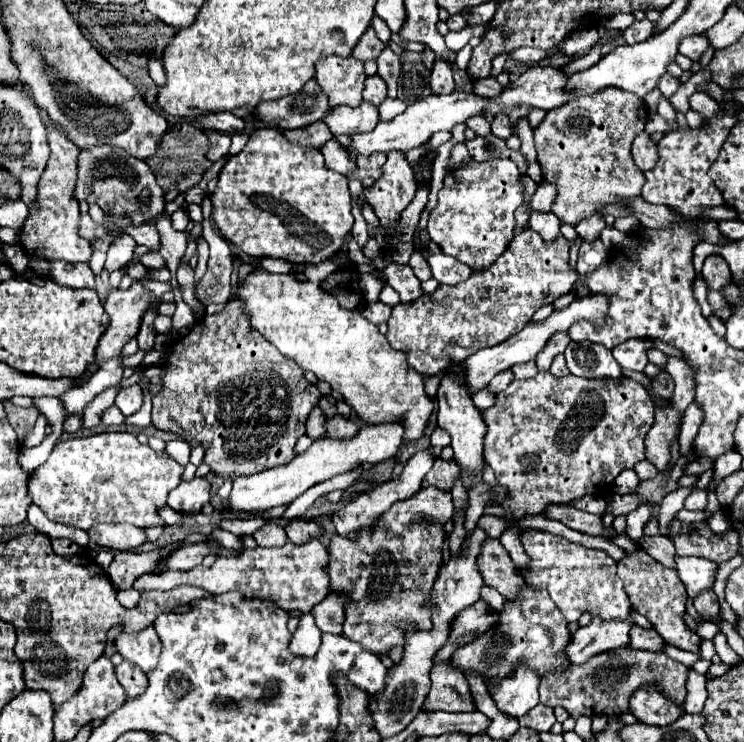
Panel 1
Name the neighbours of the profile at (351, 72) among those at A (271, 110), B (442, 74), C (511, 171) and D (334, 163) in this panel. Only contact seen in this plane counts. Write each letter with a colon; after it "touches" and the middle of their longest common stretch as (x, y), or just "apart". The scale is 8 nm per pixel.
A: touches (322, 92)
B: apart
C: apart
D: apart

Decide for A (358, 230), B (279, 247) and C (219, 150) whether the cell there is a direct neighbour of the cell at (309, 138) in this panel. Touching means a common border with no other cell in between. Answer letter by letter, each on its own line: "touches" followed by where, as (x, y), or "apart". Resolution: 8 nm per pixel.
A: apart
B: touches (298, 143)
C: apart

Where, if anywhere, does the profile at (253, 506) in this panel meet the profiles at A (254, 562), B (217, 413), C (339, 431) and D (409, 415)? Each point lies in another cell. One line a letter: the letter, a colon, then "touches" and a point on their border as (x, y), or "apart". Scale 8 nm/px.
A: apart
B: touches (265, 470)
C: touches (345, 438)
D: touches (388, 423)

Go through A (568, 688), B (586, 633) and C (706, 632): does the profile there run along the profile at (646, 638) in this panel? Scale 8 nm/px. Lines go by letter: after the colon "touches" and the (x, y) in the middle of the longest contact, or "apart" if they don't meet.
A: touches (645, 649)
B: touches (630, 633)
C: apart

